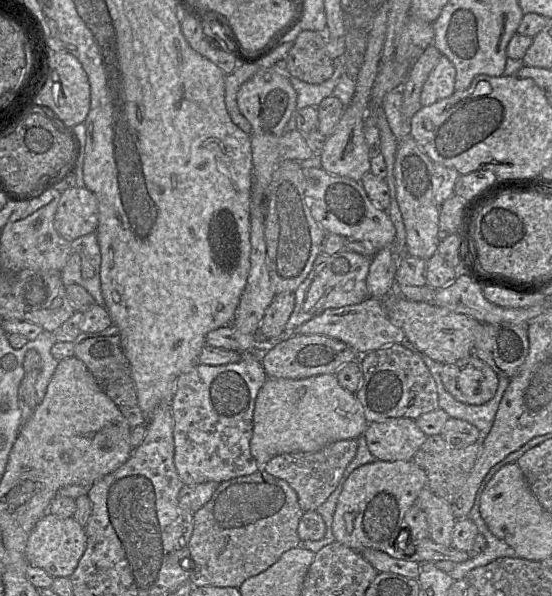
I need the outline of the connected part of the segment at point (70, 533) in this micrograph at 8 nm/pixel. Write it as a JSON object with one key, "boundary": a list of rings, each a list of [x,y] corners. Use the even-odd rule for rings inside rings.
{"boundary":[[[47,513],[31,531],[26,545],[29,566],[45,570],[52,577],[70,577],[86,550],[85,527],[73,517],[60,518]]]}

